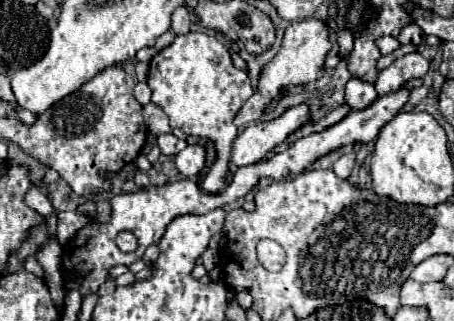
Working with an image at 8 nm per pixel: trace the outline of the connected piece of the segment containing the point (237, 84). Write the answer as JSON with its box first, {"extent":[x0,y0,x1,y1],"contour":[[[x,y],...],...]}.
{"extent":[147,31,253,193],"contour":[[[191,31],[187,35],[175,37],[169,47],[151,59],[147,85],[151,89],[151,101],[165,111],[171,127],[179,127],[187,135],[205,137],[215,143],[217,161],[203,177],[201,187],[207,193],[219,193],[225,185],[231,143],[237,135],[233,117],[253,95],[249,75],[233,65],[229,51],[215,37]]]}

